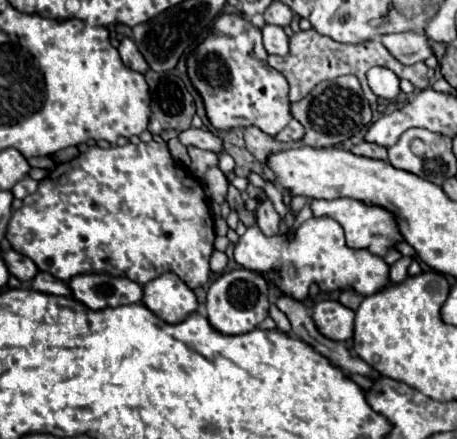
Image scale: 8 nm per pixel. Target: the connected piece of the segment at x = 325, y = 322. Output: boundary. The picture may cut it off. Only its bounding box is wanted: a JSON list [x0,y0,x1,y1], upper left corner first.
[313,300,355,342]

